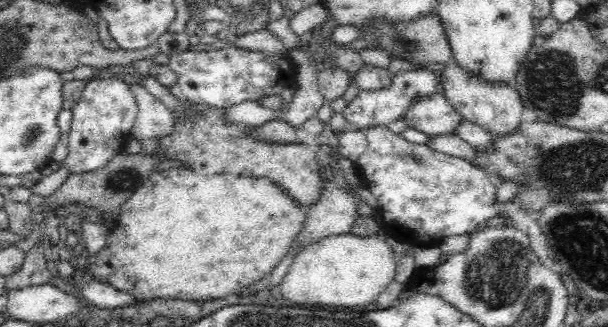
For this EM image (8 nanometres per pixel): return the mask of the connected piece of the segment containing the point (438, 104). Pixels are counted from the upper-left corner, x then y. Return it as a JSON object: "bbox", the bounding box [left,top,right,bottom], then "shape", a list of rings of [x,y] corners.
{"bbox":[404,93,461,135],"shape":[[[441,93],[425,95],[407,107],[404,120],[408,127],[431,135],[453,135],[461,123],[461,114]]]}

